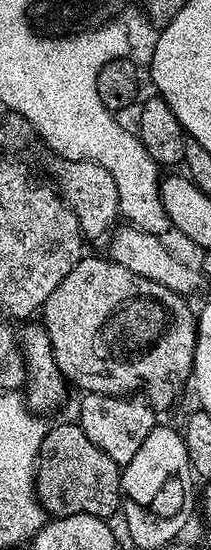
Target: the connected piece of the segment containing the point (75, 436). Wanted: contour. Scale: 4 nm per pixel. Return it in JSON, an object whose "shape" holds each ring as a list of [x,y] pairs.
{"shape":[[[79,423],[52,424],[48,435],[44,437],[44,445],[40,447],[43,457],[38,465],[36,491],[41,504],[53,517],[59,518],[70,514],[94,514],[112,518],[117,515],[122,504],[120,494],[121,465],[110,458],[110,454],[102,454],[90,438],[81,430]]]}

